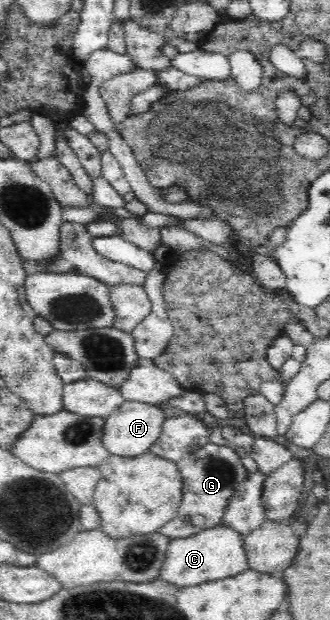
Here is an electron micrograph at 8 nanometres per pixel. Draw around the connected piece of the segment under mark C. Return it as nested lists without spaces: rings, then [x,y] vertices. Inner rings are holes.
[[[217,524],[205,528],[186,538],[174,539],[169,543],[167,559],[159,578],[177,586],[205,583],[209,580],[225,579],[249,569],[249,556],[245,546],[245,534],[229,524]]]

